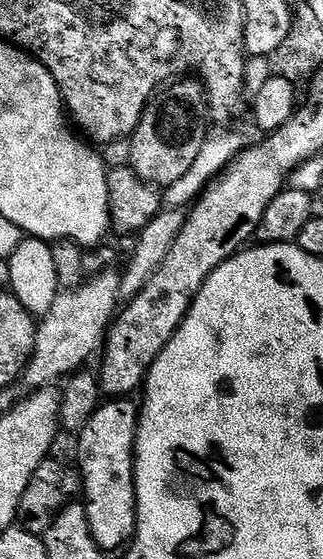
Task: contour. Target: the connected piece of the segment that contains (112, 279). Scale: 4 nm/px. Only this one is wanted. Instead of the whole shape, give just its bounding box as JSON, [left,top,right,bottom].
[22,270,121,389]

